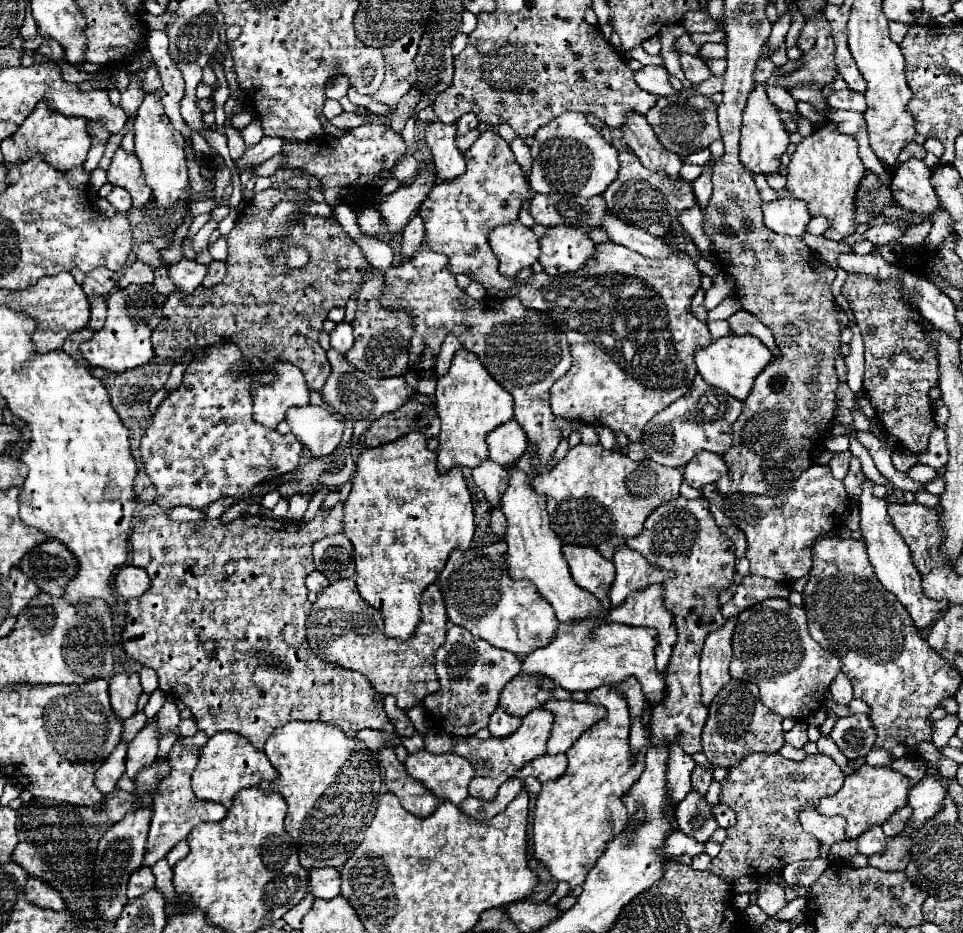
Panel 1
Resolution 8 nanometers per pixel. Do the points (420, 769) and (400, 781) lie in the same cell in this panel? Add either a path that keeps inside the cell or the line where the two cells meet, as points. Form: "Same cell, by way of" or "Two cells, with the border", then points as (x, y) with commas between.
Two cells, with the border (404, 764), (406, 772), (412, 778), (422, 782), (441, 801)

